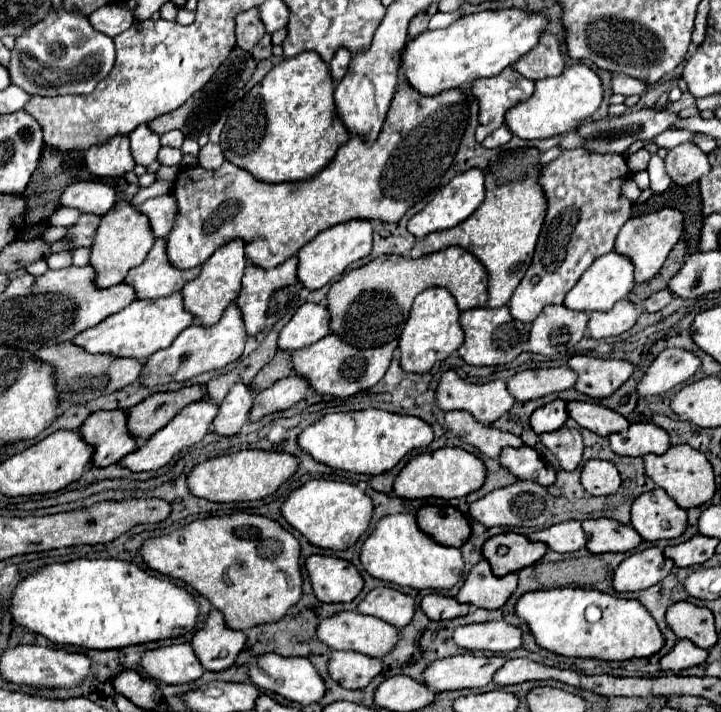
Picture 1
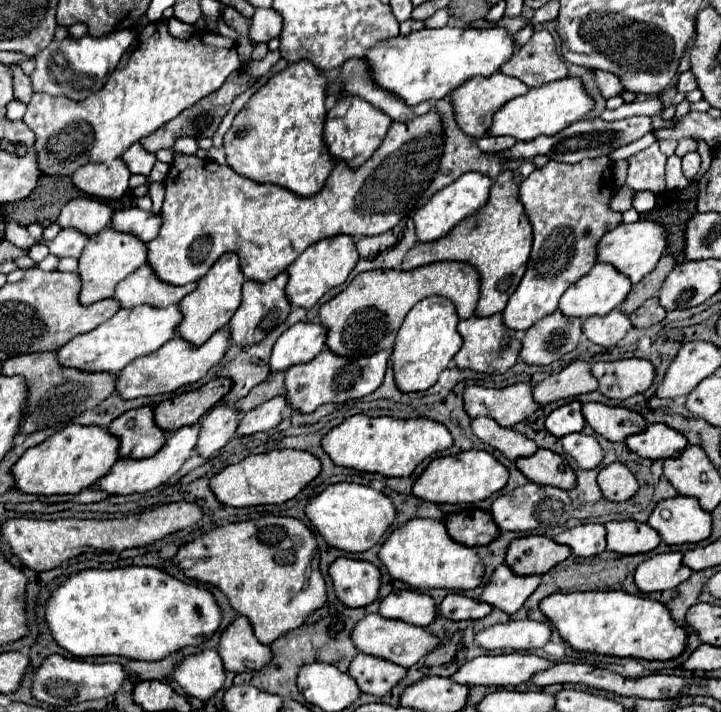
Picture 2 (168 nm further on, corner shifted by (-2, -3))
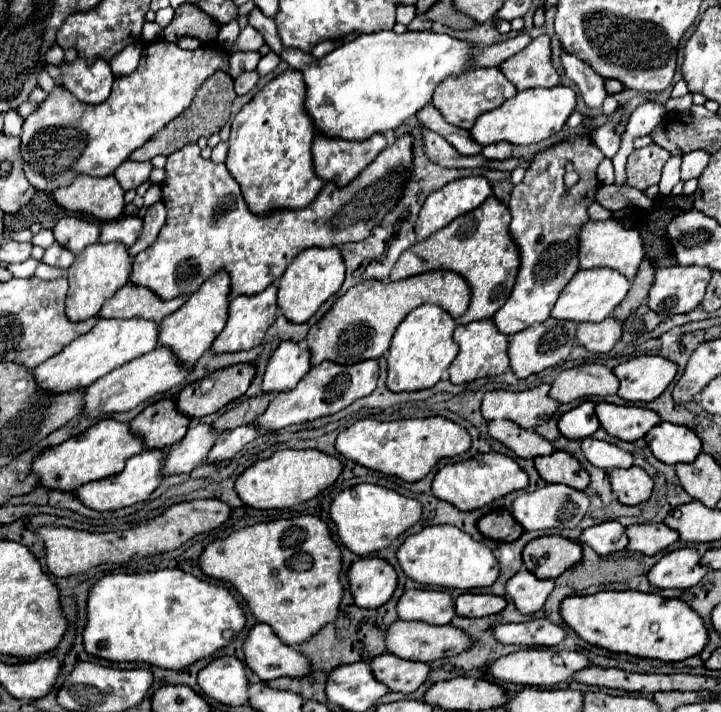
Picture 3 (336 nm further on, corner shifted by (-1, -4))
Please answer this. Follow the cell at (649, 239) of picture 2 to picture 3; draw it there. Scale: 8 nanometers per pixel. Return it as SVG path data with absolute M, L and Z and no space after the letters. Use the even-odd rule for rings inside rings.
M608 218L604 222L590 220L580 232L580 268L596 268L596 266L614 268L632 282L644 258L646 252L644 252L644 242L640 238L640 232L632 228L624 228L614 218Z

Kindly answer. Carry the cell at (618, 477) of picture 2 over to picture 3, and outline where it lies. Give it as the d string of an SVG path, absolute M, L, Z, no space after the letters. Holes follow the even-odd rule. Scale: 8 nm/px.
M630 466L628 470L612 470L608 474L612 492L616 494L618 502L634 506L650 498L652 494L652 478L638 466Z

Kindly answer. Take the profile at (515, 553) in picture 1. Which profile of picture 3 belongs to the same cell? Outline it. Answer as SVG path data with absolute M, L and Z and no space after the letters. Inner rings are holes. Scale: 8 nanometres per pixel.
M540 536L522 550L524 566L538 578L556 578L580 558L580 544L562 536Z

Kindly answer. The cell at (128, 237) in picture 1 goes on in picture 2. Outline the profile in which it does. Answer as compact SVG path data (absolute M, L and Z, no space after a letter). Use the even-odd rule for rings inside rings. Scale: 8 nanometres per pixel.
M107 227L95 237L89 237L85 243L85 251L79 257L79 277L81 277L81 293L79 293L79 303L81 305L91 305L97 301L103 301L107 297L113 297L115 285L131 275L137 267L145 265L147 259L147 247L141 243L135 235L129 233L117 233L115 229Z

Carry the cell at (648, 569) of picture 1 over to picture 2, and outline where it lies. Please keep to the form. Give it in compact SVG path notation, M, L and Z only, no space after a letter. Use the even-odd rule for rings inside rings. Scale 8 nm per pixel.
M681 551L657 553L643 561L635 571L635 583L643 593L667 591L691 577L691 569L683 565Z

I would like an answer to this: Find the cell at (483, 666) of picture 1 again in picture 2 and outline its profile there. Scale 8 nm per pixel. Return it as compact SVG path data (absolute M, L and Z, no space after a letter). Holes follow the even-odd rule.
M503 653L485 655L465 663L451 679L463 685L493 685L493 687L517 687L527 683L535 673L553 667L555 661L527 655L527 653Z

